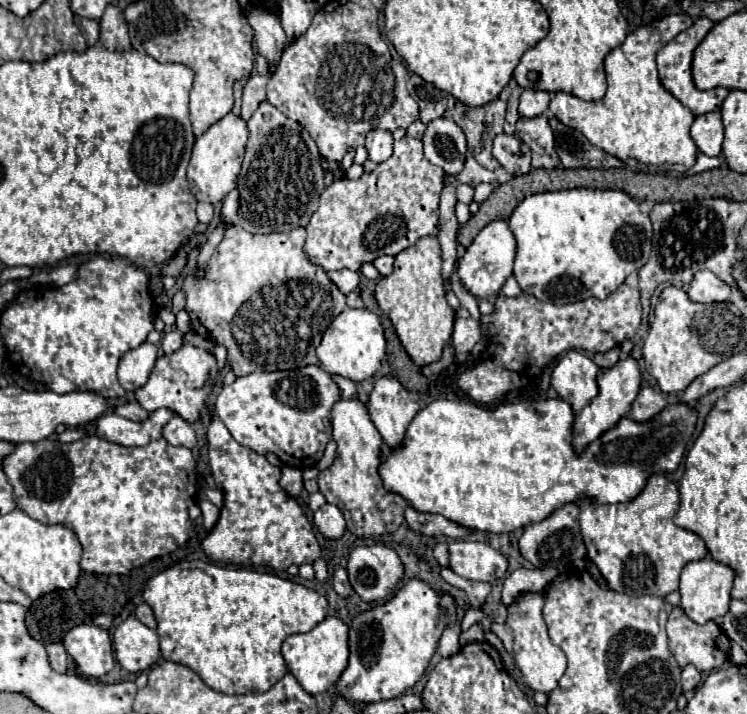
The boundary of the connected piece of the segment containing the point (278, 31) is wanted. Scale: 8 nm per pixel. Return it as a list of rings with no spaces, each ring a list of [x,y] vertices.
[[[254,7],[248,13],[248,23],[254,29],[258,53],[266,57],[270,67],[278,65],[280,55],[284,53],[284,47],[288,45],[288,39],[284,35],[284,29],[282,29],[278,17],[262,7]]]

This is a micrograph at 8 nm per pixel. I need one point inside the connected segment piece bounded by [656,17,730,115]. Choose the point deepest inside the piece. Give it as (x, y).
(675, 59)

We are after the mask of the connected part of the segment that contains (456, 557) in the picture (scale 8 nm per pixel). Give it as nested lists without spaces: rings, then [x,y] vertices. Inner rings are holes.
[[[454,541],[448,545],[450,569],[470,581],[494,581],[508,569],[508,561],[502,553],[494,551],[488,543],[478,541]]]

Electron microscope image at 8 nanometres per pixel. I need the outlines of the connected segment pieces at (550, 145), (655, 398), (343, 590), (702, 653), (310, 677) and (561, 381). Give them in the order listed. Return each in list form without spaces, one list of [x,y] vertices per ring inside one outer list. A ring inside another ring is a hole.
[[[520,117],[516,123],[516,133],[520,141],[524,141],[532,149],[532,167],[534,169],[554,169],[560,159],[556,155],[553,131],[546,117],[532,119]]]
[[[642,387],[638,397],[634,399],[630,411],[628,411],[628,417],[632,413],[634,421],[648,421],[656,413],[660,413],[666,405],[668,405],[668,401],[666,401],[666,397],[662,393],[654,391],[652,387]]]
[[[338,567],[334,569],[334,575],[332,575],[332,587],[334,591],[340,595],[340,597],[350,597],[354,591],[352,591],[352,585],[348,583],[348,575],[346,575],[346,569]]]
[[[674,607],[666,629],[668,629],[670,651],[676,657],[680,667],[694,665],[698,671],[712,671],[712,669],[718,669],[720,665],[726,663],[728,653],[730,653],[730,641],[714,621],[708,621],[706,625],[698,625],[692,619],[688,619],[680,607]]]
[[[326,617],[308,633],[290,635],[282,643],[282,657],[288,671],[296,677],[304,691],[310,695],[328,691],[348,665],[348,627],[338,617]]]
[[[572,349],[556,361],[550,383],[556,393],[574,407],[574,411],[582,411],[598,393],[596,373],[596,363]]]

